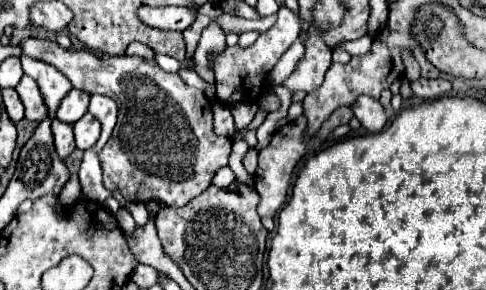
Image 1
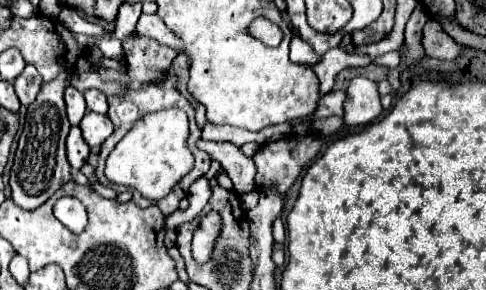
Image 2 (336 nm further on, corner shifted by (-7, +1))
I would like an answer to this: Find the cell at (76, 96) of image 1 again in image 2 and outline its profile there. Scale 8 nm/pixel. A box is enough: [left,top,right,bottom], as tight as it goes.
[64,87,86,125]

